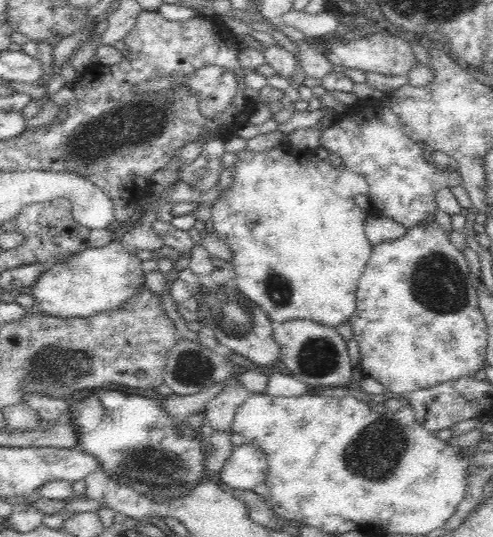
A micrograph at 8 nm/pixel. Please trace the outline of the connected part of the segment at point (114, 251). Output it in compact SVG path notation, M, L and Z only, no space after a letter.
M111 241L98 249L87 249L71 256L65 262L44 268L30 286L35 309L59 318L81 318L95 312L115 310L145 284L142 260L121 248L119 241Z

